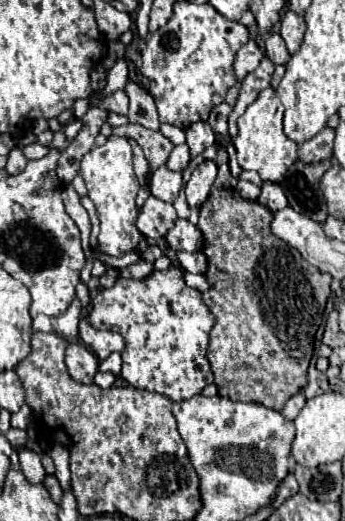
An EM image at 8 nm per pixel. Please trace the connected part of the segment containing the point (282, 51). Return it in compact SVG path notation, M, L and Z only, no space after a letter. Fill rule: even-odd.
M271 33L267 39L265 39L265 51L267 51L267 57L275 63L275 65L279 65L279 63L287 63L289 61L289 51L287 51L287 47L285 47L285 41L283 41L283 37L279 35L279 33Z

